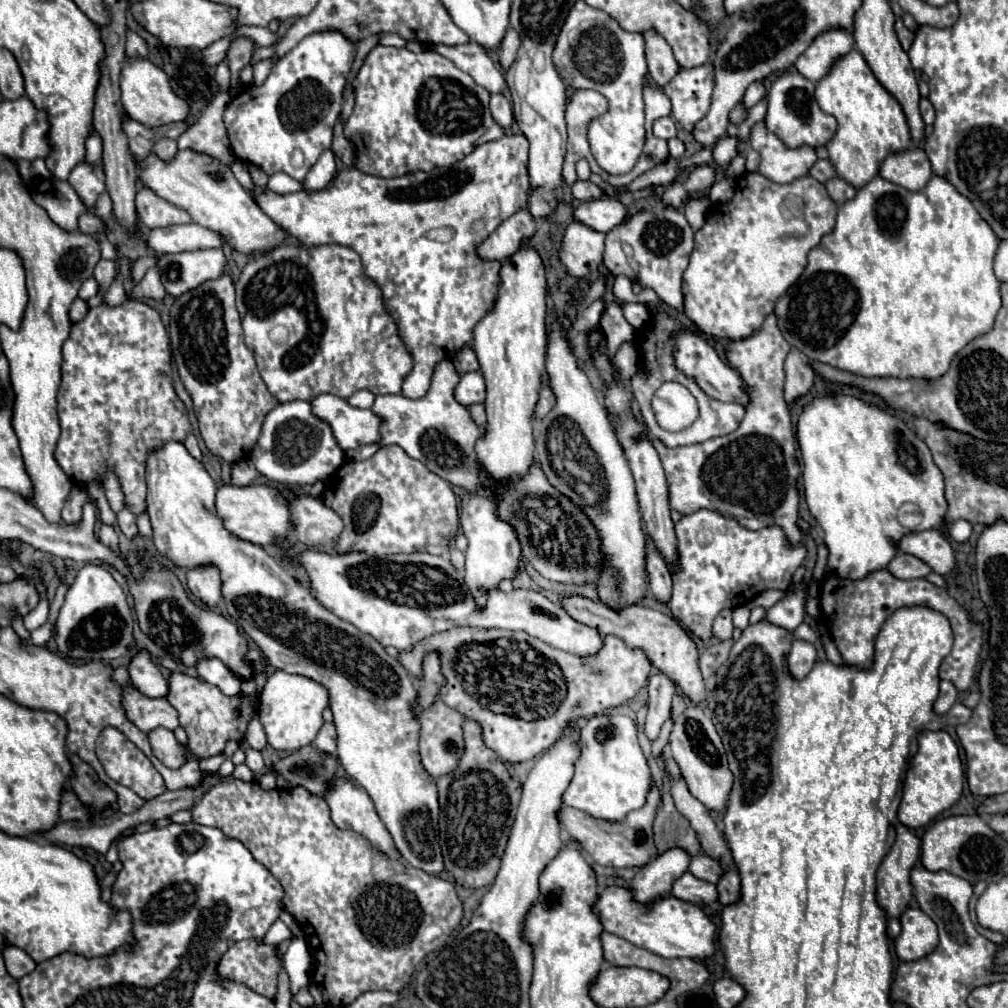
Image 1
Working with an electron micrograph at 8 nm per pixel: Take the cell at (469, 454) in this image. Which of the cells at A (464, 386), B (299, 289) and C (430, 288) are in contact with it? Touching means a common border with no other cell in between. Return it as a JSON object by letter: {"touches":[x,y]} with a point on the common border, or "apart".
{"A":{"touches":[454,395]},"B":{"touches":[388,393]},"C":{"touches":[429,384]}}

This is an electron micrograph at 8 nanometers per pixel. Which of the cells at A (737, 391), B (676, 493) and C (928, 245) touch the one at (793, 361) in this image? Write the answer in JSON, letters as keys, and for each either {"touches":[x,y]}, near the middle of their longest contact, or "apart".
{"A":"apart","B":{"touches":[784,379]},"C":{"touches":[802,352]}}

